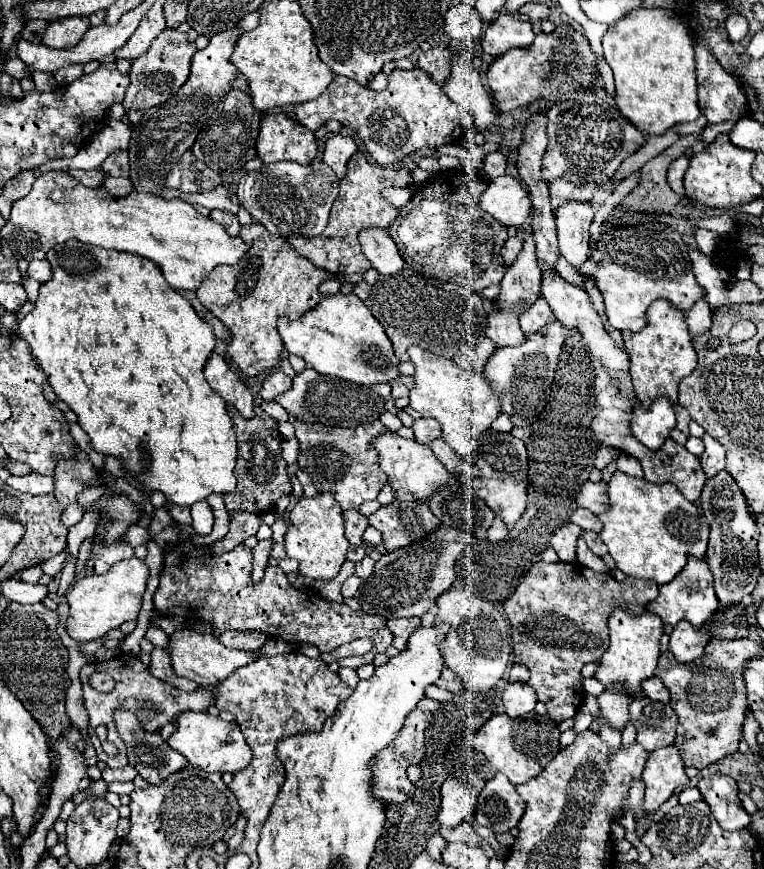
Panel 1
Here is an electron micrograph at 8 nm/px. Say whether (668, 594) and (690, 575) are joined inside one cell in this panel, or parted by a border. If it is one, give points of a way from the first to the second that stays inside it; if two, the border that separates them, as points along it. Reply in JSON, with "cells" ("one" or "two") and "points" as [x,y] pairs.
{"cells":"one","points":[[680,581]]}

